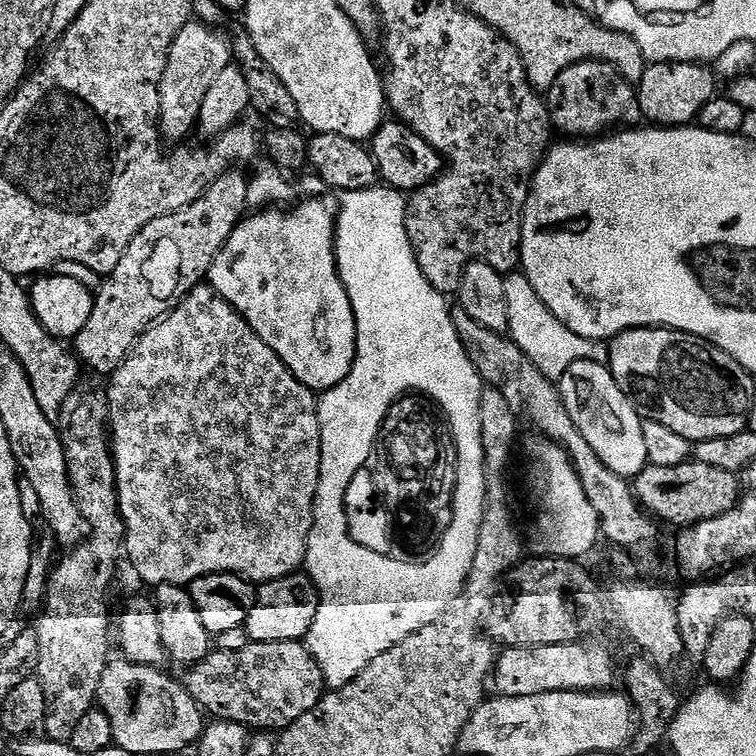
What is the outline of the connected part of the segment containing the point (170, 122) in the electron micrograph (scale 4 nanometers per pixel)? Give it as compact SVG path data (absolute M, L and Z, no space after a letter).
M189 22L178 30L178 38L174 38L174 46L170 46L166 70L160 83L160 134L165 141L187 141L184 139L197 127L199 111L210 86L218 74L233 63L229 37L219 36L218 32L215 27Z

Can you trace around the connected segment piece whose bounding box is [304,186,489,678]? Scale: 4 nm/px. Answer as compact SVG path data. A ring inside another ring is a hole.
M377 186L375 188L367 188L366 190L354 190L353 192L343 193L339 197L339 200L340 208L338 204L338 215L336 218L336 265L340 271L342 286L346 288L346 294L350 298L350 306L354 310L354 318L356 319L356 357L354 358L354 366L350 370L348 377L342 382L338 382L338 386L334 386L330 390L323 392L318 400L320 477L318 478L318 490L314 498L312 529L308 535L308 549L304 555L304 568L306 569L306 575L311 578L317 592L320 593L320 605L316 611L314 622L308 631L306 643L310 654L318 662L318 666L324 672L325 677L344 676L343 678L355 678L363 672L366 665L374 662L374 658L378 658L384 652L388 652L394 645L401 644L410 634L414 634L418 630L422 630L426 626L433 624L442 613L447 612L448 605L451 604L452 600L464 591L464 586L468 582L468 575L472 572L474 554L478 550L478 536L482 530L484 509L488 506L489 474L484 465L482 418L480 417L480 395L485 385L480 379L478 370L474 370L474 366L470 362L470 358L458 338L458 330L454 330L450 304L444 301L447 300L445 293L434 290L434 286L430 286L430 282L426 282L426 278L418 266L416 255L414 254L412 243L406 230L408 201L405 193L398 192L396 189L387 186ZM414 386L416 388L428 388L429 393L432 393L434 396L440 396L440 400L444 400L444 408L448 408L448 412L452 412L452 424L456 424L456 437L460 440L460 486L459 492L456 492L456 524L452 524L452 532L448 532L446 546L443 547L443 551L440 552L438 558L422 566L409 566L391 563L388 560L380 560L380 556L372 556L372 552L357 548L356 544L344 540L344 512L340 512L340 500L344 500L344 484L348 484L348 476L352 476L352 472L356 472L356 464L360 464L360 460L364 460L364 456L368 452L368 444L372 444L372 436L376 436L376 424L380 424L380 416L384 415L384 408L388 408L388 400L392 400L392 397L396 396L397 392L402 392L404 388L412 388Z

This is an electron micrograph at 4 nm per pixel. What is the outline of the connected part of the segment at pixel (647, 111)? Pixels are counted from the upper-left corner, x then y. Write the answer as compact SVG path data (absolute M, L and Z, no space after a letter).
M662 62L648 64L636 88L640 115L657 128L687 128L699 121L702 106L718 95L716 76L707 64L690 62Z

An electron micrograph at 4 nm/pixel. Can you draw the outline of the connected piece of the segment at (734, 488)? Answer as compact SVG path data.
M695 462L678 466L649 464L634 477L634 491L636 501L649 516L661 525L677 524L677 529L683 530L734 510L742 499L742 480L730 470L717 470L715 466Z

